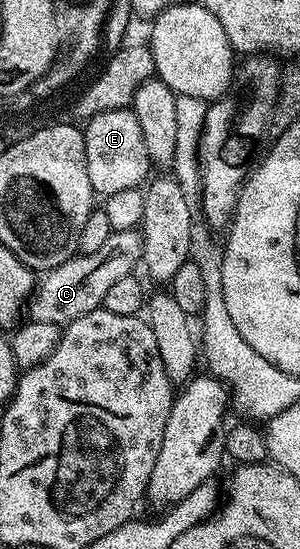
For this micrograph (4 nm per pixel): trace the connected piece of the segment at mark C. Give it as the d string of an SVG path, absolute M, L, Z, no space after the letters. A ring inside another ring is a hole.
M138 230L113 232L94 253L87 256L75 254L60 266L49 269L46 276L37 281L28 301L29 319L36 322L52 322L65 326L76 318L84 318L92 310L102 307L104 294L119 278L128 278L134 267L142 264L142 234Z

